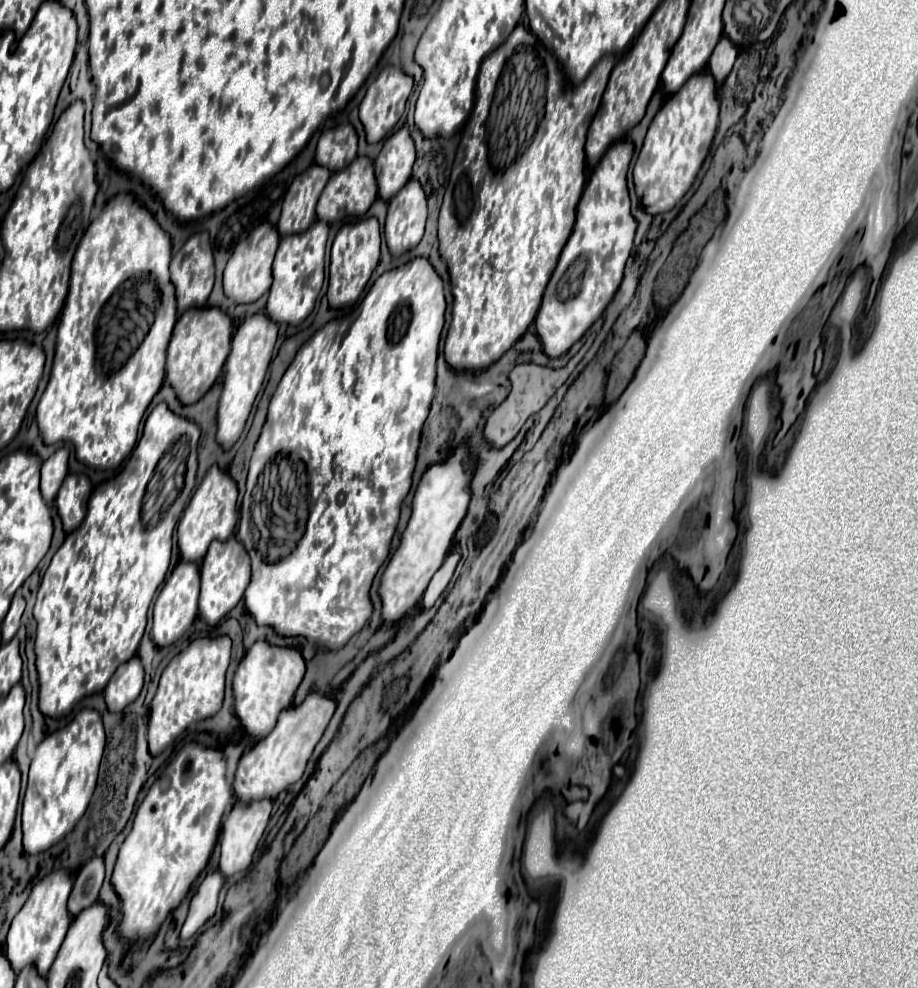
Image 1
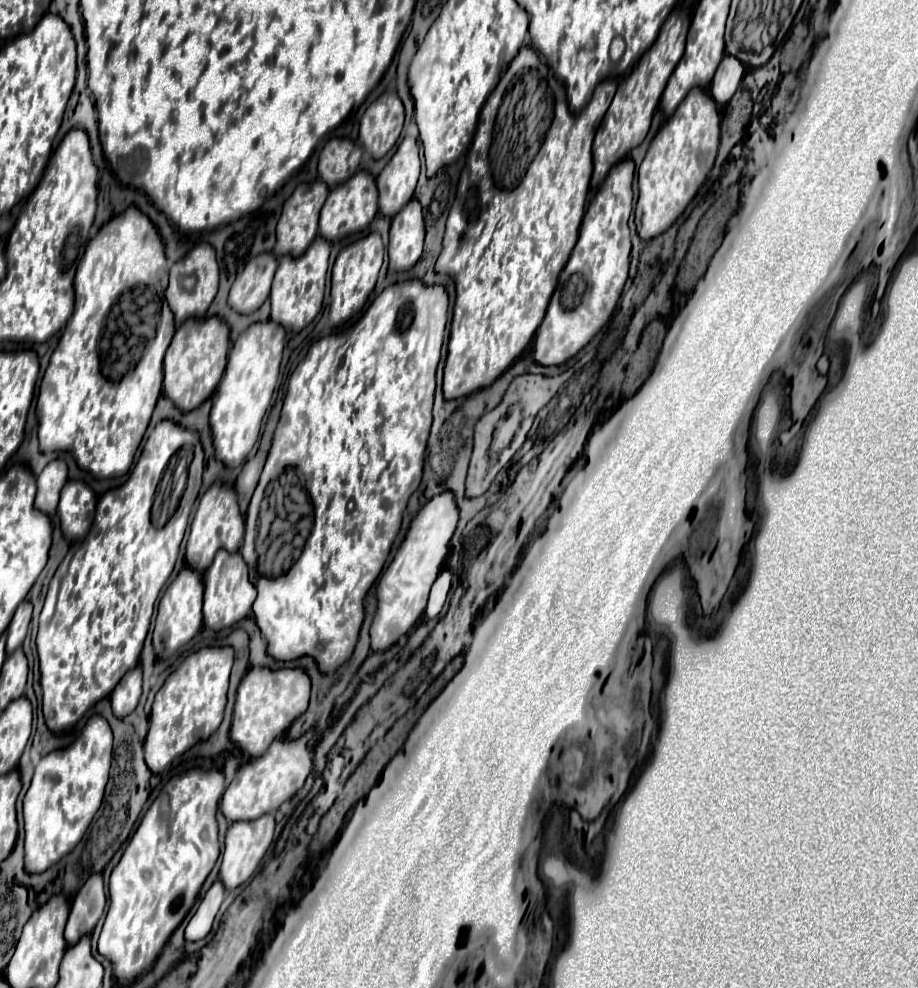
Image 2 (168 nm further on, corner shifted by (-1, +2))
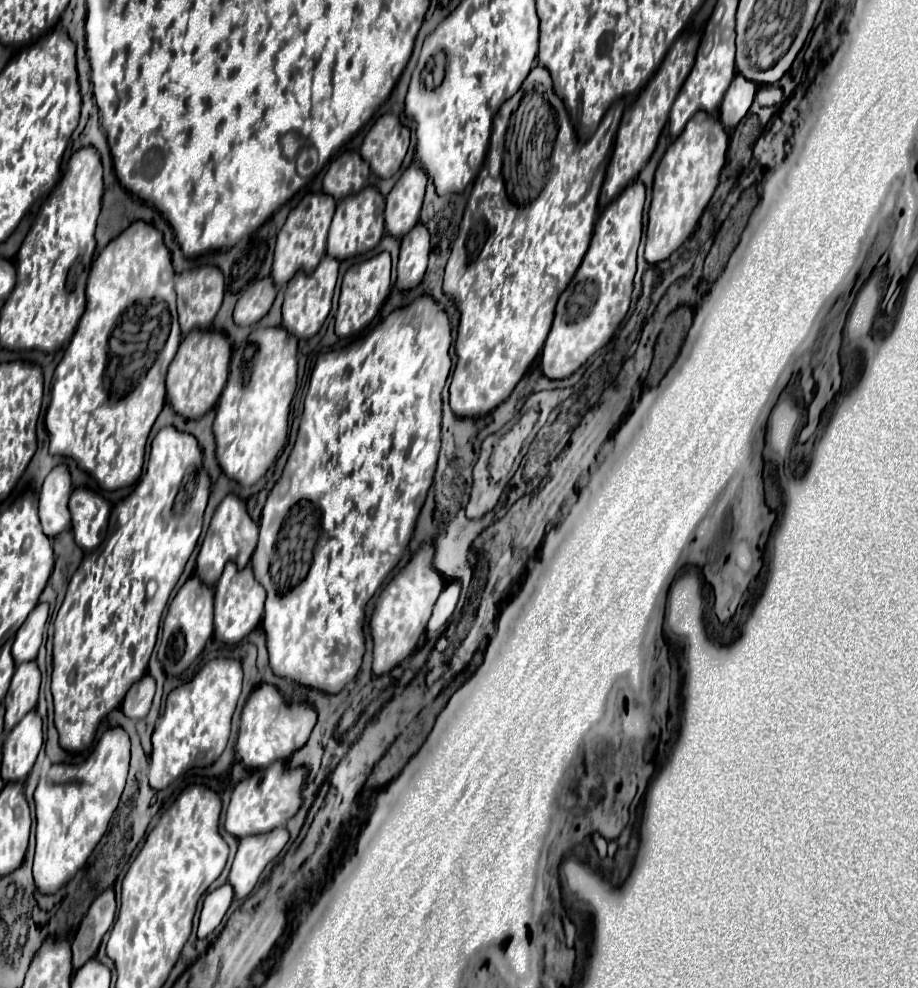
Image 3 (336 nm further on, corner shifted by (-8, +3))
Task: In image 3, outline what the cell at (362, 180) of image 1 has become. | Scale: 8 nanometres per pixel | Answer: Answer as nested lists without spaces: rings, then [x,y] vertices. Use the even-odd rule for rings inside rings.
[[[366,188],[362,190],[362,194],[354,194],[354,198],[338,202],[334,222],[328,234],[328,254],[336,260],[366,254],[378,246],[382,236],[384,236],[384,196],[376,188]]]

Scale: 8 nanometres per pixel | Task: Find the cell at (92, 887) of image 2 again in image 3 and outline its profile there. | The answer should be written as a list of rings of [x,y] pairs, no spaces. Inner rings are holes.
[[[110,888],[110,890],[104,890],[92,902],[86,918],[82,920],[82,926],[74,936],[74,942],[72,942],[74,972],[82,968],[90,958],[96,956],[102,936],[108,932],[108,928],[114,922],[114,914],[116,914],[116,900],[114,900],[114,890]]]

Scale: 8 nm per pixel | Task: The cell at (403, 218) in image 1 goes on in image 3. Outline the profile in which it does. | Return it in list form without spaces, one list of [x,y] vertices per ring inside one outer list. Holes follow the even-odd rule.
[[[418,222],[406,238],[402,238],[400,244],[400,260],[398,260],[398,280],[396,286],[402,292],[414,290],[426,272],[428,264],[428,254],[430,254],[430,234],[424,224]]]

